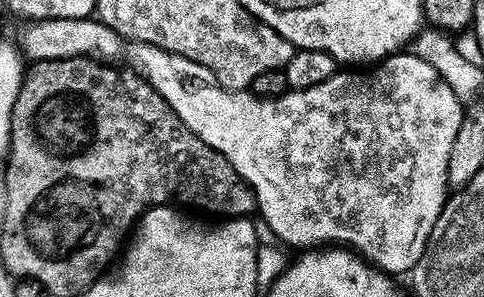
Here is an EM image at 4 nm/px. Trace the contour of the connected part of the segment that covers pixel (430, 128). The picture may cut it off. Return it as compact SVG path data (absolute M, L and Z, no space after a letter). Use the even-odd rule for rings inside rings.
M54 18L53 20L34 20L23 25L24 29L20 32L18 47L29 61L37 60L69 60L75 56L87 56L101 62L120 62L131 66L135 71L147 80L162 98L182 118L182 122L206 146L214 146L238 170L238 174L252 188L252 193L256 196L256 206L258 216L268 223L268 228L277 236L275 239L281 245L293 244L296 250L308 250L321 242L331 242L336 246L347 245L349 249L355 250L365 260L371 262L381 272L397 274L396 272L411 273L413 266L418 262L418 258L424 256L424 251L428 245L430 234L434 230L434 222L442 214L444 204L450 195L448 187L448 167L450 166L450 150L454 146L454 138L458 138L458 130L462 126L462 118L466 111L465 105L450 90L448 83L430 66L430 62L422 62L422 58L412 55L411 51L404 50L399 54L385 56L371 70L338 70L326 82L318 82L318 86L309 88L293 88L282 95L274 97L272 100L263 100L250 90L233 90L221 88L215 83L195 84L188 77L190 61L185 56L179 56L173 52L167 52L165 48L155 48L152 44L138 44L135 42L126 43L123 36L114 31L110 26L106 26L98 18Z

